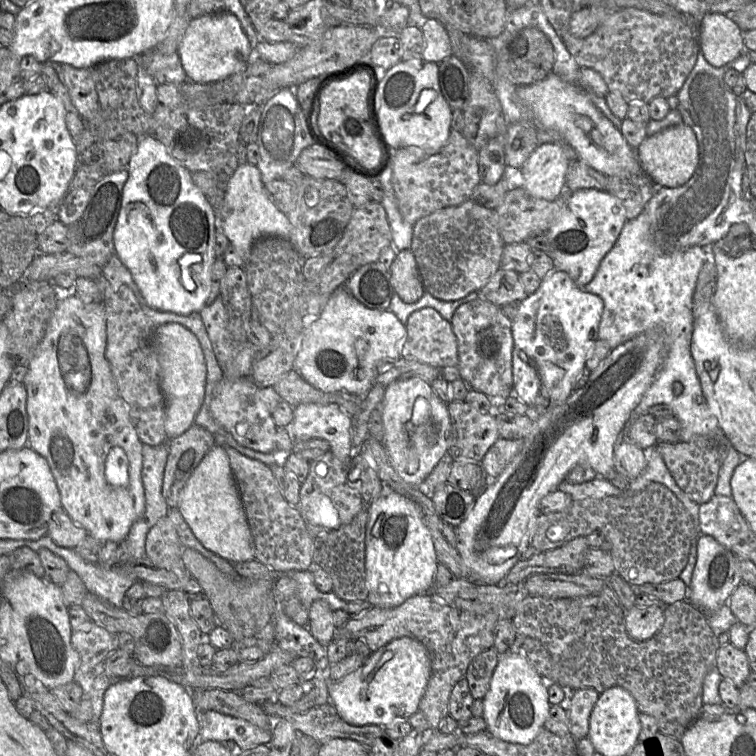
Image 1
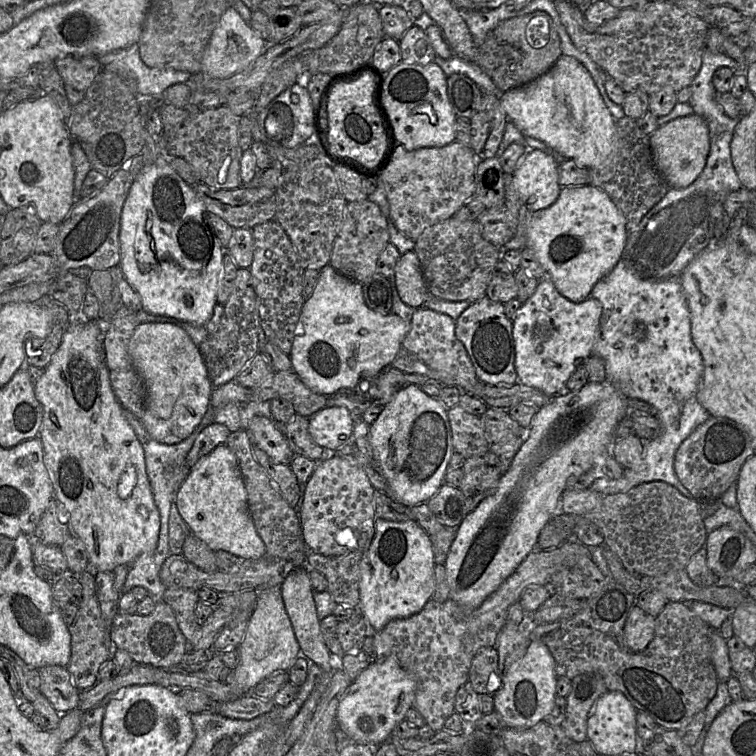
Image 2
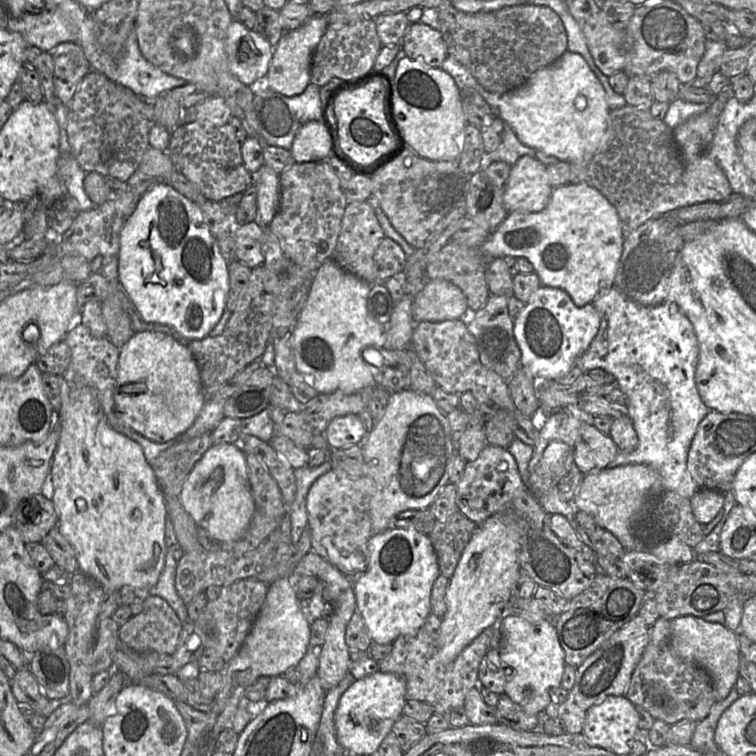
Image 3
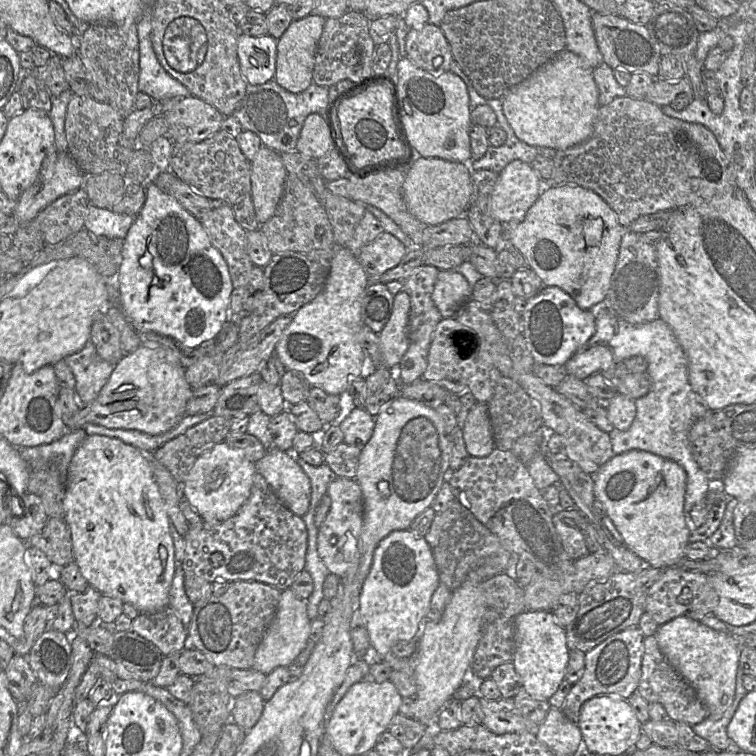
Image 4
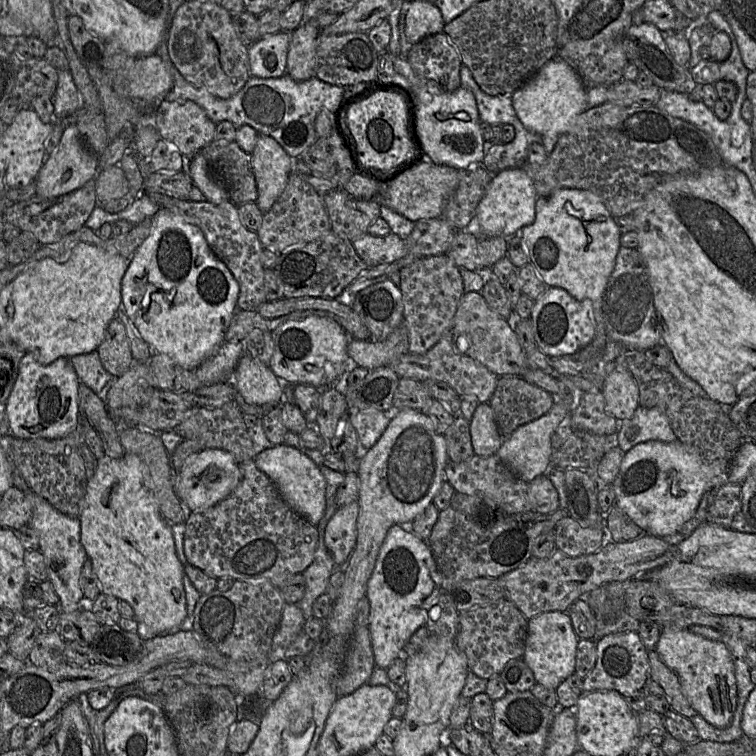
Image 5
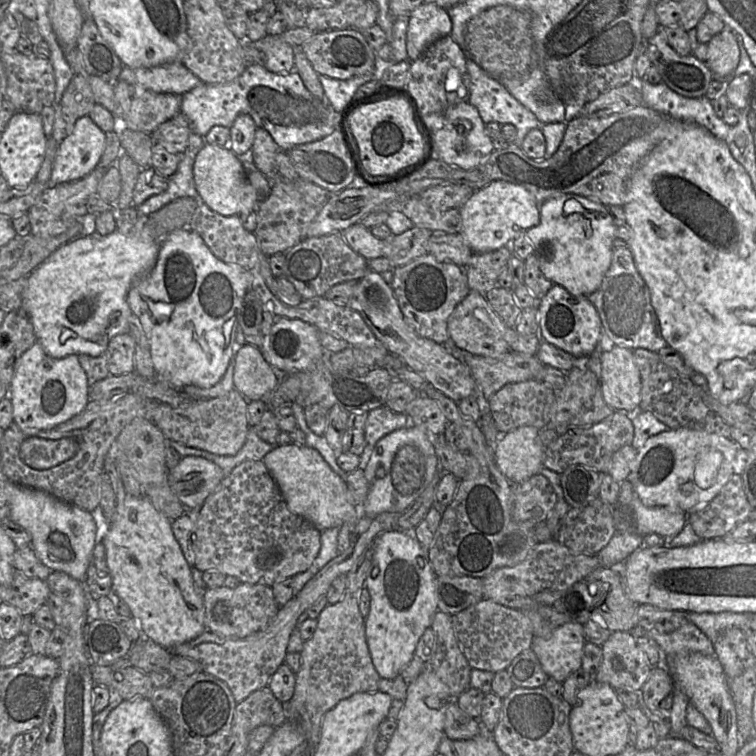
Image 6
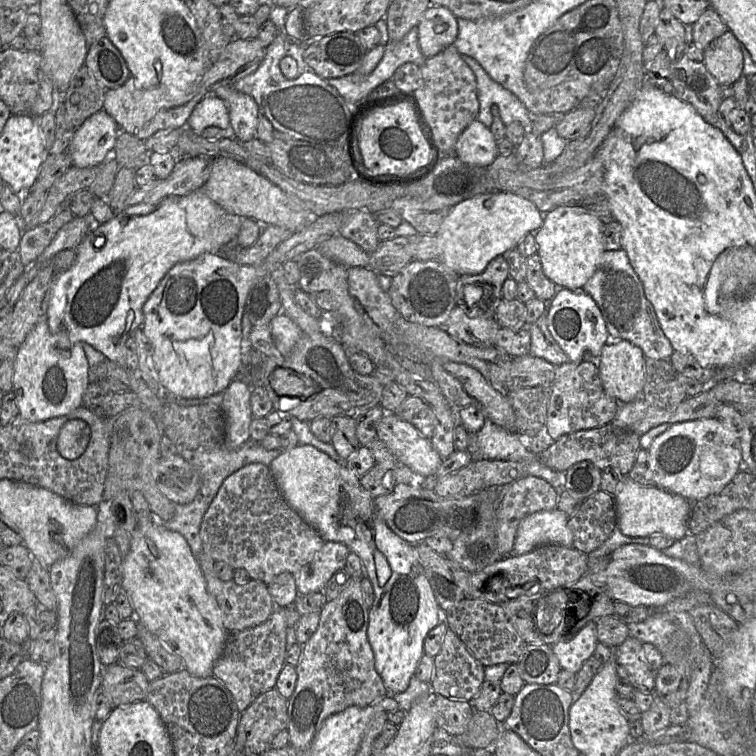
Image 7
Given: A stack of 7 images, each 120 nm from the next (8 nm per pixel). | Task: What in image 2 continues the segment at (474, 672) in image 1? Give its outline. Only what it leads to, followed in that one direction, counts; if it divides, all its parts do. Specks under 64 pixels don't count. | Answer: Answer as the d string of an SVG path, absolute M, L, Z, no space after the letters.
M482 647L472 659L469 681L478 694L495 695L502 686L496 647Z

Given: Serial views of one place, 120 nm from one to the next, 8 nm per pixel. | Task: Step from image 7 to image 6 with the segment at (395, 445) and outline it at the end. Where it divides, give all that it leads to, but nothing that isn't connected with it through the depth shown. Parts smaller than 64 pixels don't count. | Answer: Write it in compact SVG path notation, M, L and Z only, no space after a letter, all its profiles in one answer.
M383 406L368 412L365 423L365 440L369 445L376 443L387 434L410 427L412 419L406 413L396 413Z

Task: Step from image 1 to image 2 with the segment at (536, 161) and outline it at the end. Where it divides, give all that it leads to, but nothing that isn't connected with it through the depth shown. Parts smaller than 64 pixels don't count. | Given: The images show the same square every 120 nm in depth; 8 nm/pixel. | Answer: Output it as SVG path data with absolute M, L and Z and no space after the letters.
M527 147L513 174L514 190L530 211L546 209L558 198L558 163L542 150Z

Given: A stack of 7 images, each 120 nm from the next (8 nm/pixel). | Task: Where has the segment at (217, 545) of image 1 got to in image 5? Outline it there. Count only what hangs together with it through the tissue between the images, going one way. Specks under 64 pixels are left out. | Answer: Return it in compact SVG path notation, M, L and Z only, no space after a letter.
M211 448L188 456L179 475L178 497L193 512L201 512L225 499L237 487L242 476L239 463L231 453Z

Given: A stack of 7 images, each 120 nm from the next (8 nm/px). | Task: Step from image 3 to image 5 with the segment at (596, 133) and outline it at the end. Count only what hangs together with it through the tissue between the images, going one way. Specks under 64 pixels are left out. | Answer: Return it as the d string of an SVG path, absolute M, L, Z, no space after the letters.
M557 55L511 95L512 105L527 130L539 135L560 136L587 109L587 91L578 73Z

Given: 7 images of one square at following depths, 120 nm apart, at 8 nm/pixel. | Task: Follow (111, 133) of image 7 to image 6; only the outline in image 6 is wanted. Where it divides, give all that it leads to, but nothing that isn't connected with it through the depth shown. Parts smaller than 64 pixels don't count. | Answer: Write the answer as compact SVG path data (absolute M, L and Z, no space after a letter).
M89 116L79 118L72 133L60 143L57 149L49 185L73 182L87 176L99 165L105 146L105 132Z

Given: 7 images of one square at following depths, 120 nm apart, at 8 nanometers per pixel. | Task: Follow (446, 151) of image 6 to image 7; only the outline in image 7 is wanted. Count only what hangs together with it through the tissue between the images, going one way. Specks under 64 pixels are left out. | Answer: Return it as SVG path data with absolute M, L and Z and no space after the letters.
M475 119L460 134L453 154L469 165L488 167L499 155L497 143L489 128Z

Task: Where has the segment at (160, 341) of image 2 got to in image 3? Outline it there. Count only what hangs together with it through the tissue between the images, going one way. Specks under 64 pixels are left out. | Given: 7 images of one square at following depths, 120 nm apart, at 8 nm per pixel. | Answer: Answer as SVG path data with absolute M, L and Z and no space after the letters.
M160 331L135 332L120 348L113 395L118 418L158 443L185 432L206 402L200 372L187 344Z

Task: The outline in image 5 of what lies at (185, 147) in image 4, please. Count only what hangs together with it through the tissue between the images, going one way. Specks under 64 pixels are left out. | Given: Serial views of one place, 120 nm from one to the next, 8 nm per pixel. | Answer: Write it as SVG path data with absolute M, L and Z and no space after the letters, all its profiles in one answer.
M215 139L199 152L227 186L230 201L236 206L256 203L258 192L250 153L243 151L236 141Z

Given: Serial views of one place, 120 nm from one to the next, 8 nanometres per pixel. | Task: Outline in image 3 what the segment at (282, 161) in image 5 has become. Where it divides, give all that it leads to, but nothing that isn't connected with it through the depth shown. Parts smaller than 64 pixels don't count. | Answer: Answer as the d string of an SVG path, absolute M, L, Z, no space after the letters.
M263 164L254 175L257 189L258 222L263 228L269 227L280 205L279 174Z

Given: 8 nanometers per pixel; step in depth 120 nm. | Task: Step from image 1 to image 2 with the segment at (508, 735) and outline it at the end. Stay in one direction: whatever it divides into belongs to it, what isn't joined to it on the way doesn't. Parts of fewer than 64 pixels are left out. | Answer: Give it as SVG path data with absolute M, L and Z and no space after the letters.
M525 613L525 618L519 626L504 625L496 642L502 686L494 695L494 710L501 715L507 728L526 729L536 725L551 712L557 696L558 676L556 674L555 659L547 645L532 635L531 631L535 626L531 615L528 616Z

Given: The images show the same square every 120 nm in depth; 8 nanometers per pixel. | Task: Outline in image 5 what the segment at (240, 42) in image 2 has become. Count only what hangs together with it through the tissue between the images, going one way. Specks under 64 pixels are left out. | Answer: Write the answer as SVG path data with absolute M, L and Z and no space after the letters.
M279 31L260 37L248 47L249 71L259 78L277 78L286 73L291 32Z

